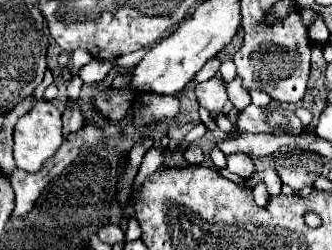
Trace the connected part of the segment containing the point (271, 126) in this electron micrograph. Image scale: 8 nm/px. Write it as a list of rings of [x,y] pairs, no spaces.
[[[272,101],[266,107],[248,105],[244,111],[240,111],[236,127],[238,127],[238,131],[280,135],[280,133],[286,133],[286,131],[300,131],[302,123],[294,115],[294,111]]]

